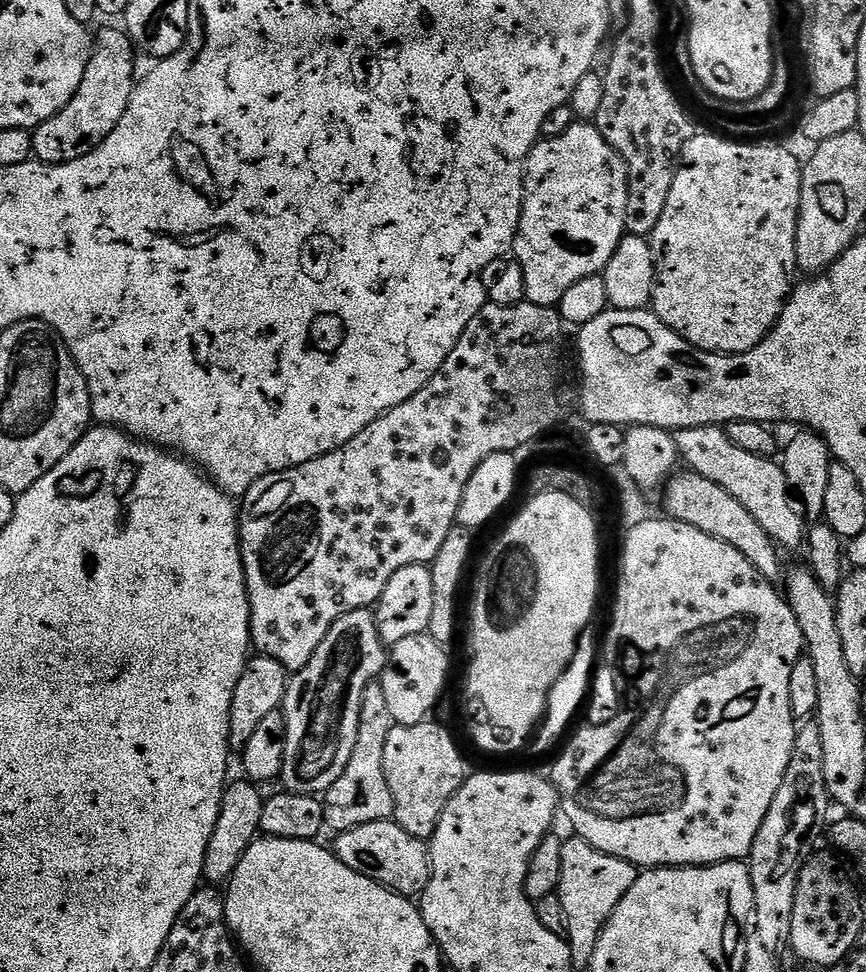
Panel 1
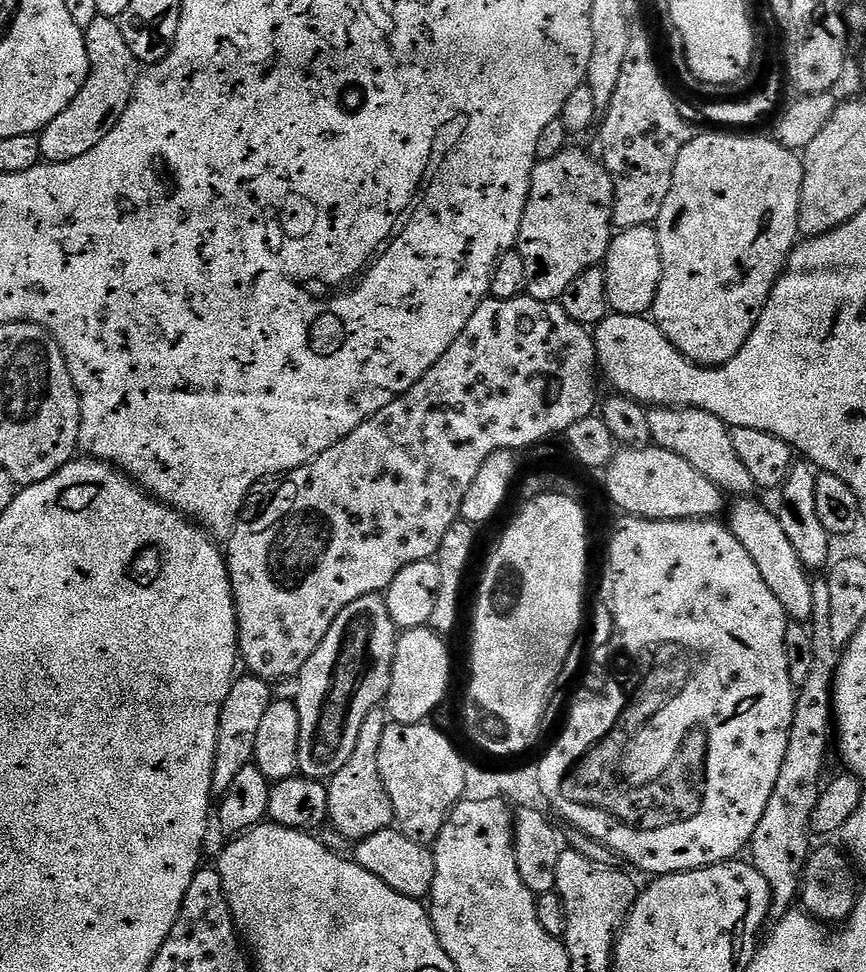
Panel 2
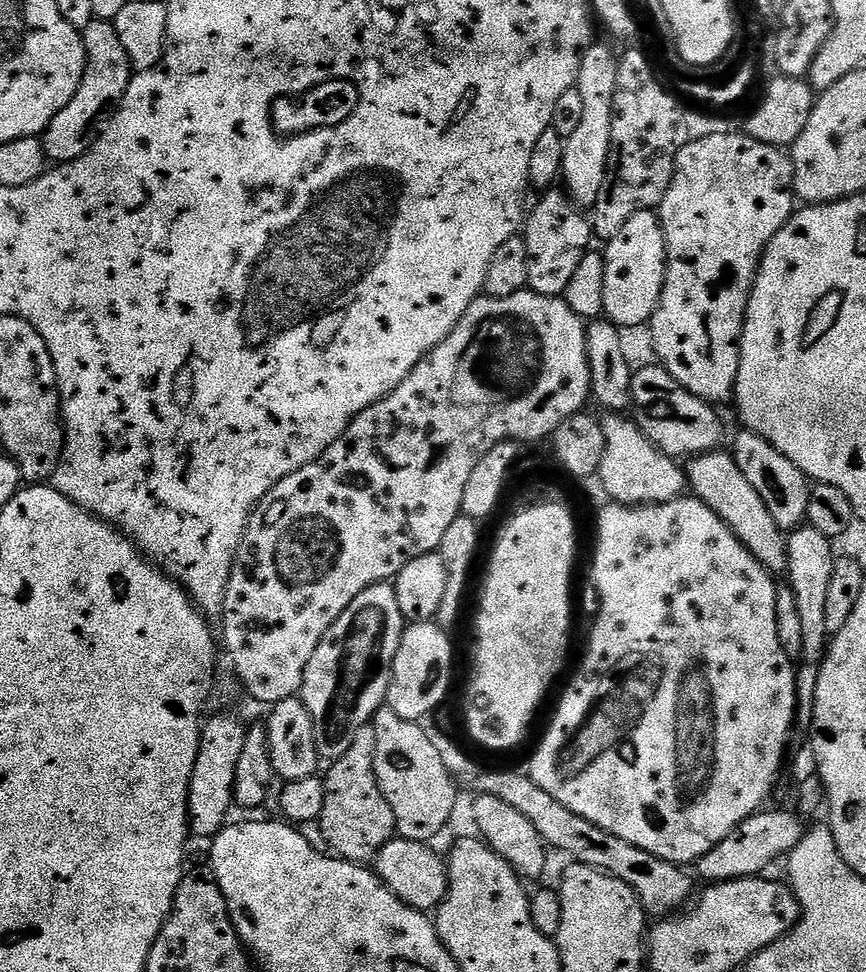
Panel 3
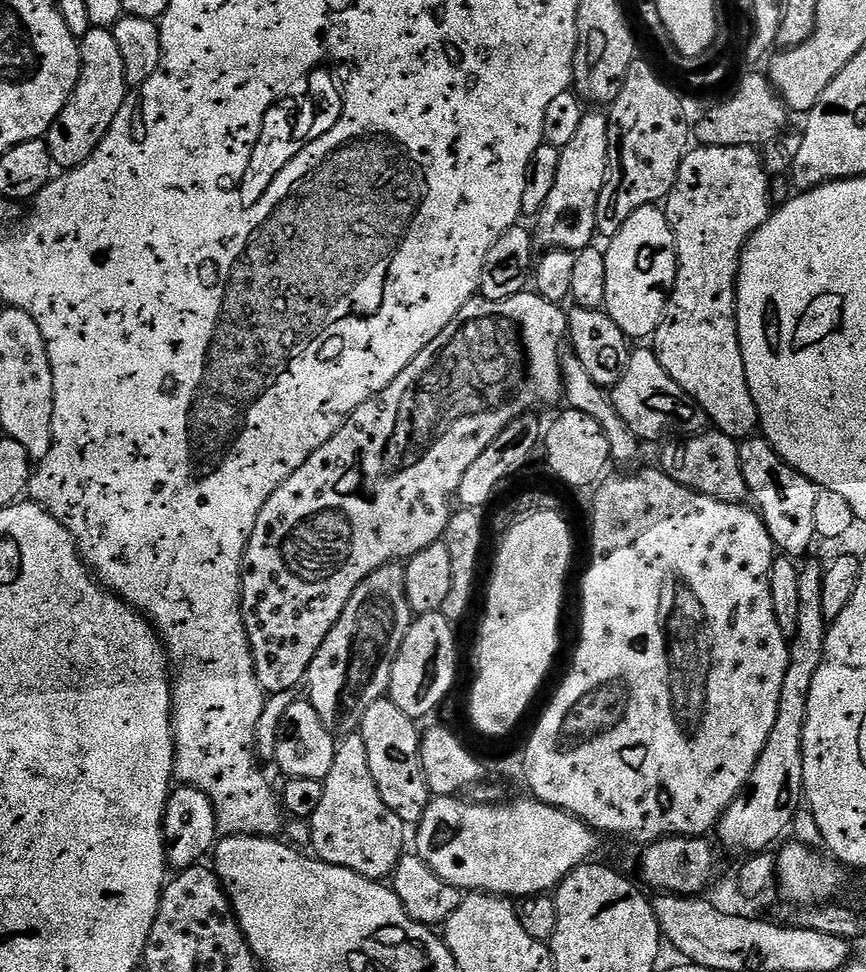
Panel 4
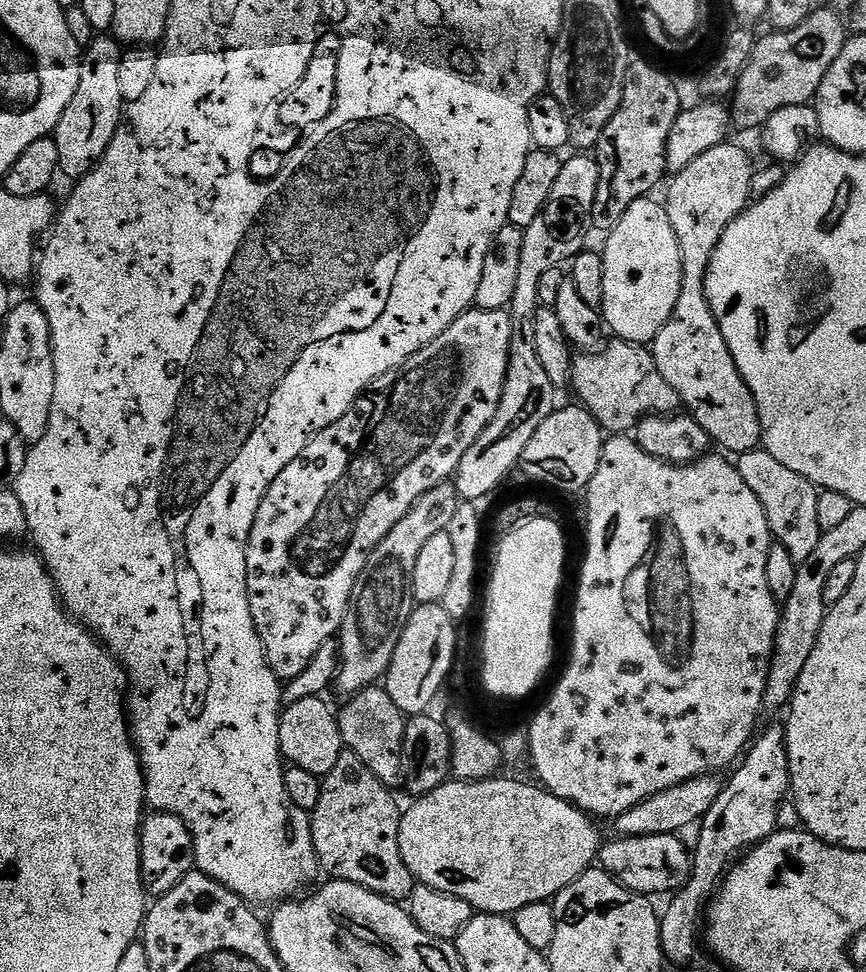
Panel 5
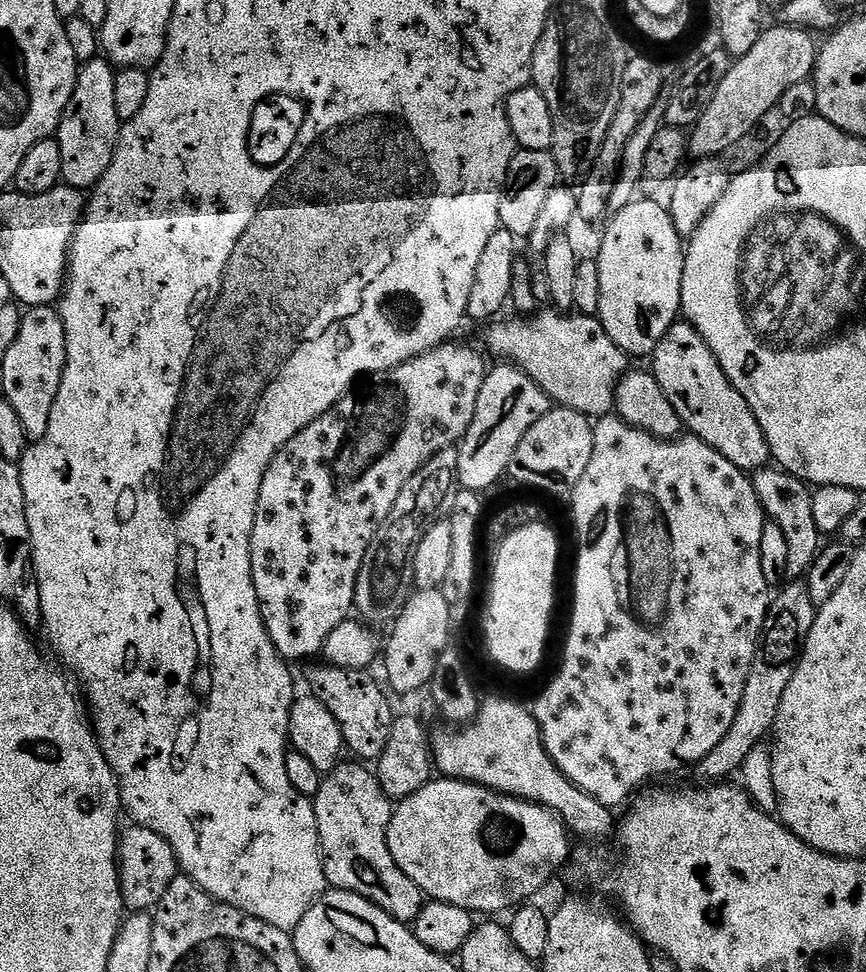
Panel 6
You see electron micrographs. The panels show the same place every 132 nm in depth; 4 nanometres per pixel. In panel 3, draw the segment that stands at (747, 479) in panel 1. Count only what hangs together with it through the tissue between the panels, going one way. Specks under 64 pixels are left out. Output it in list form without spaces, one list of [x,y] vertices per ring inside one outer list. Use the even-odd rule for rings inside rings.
[[[662,366],[656,368],[639,368],[635,369],[632,378],[632,402],[634,405],[634,419],[636,425],[646,434],[650,443],[664,452],[667,456],[673,458],[691,458],[701,456],[703,452],[714,452],[721,447],[724,440],[724,424],[720,421],[720,416],[713,405],[708,404],[702,398],[690,394]]]

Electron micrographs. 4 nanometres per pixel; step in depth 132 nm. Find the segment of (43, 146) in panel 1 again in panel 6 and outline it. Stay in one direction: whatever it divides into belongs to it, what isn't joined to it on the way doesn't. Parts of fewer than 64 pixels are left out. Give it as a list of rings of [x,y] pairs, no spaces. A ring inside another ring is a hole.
[[[97,58],[87,61],[76,73],[76,89],[64,111],[64,119],[56,129],[55,139],[62,150],[61,181],[69,188],[91,190],[96,183],[110,170],[110,162],[114,158],[116,144],[120,141],[122,121],[118,118],[118,110],[114,110],[114,82],[117,69],[107,59]]]

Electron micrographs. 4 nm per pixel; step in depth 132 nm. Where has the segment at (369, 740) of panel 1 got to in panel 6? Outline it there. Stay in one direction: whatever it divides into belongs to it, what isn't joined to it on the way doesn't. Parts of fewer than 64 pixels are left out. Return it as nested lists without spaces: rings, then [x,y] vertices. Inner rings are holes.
[[[341,762],[333,771],[324,776],[322,786],[314,797],[316,805],[316,821],[320,835],[320,857],[324,873],[329,885],[342,892],[353,892],[386,910],[390,918],[400,920],[403,924],[411,925],[424,908],[426,897],[402,870],[398,870],[398,862],[394,862],[394,854],[390,854],[388,845],[388,827],[394,811],[393,801],[382,790],[375,771],[360,762]]]

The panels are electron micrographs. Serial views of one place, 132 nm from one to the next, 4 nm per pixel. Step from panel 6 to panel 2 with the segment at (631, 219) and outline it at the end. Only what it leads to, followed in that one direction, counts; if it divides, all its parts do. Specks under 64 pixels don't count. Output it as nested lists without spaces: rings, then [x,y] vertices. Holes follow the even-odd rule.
[[[638,226],[617,231],[602,267],[606,274],[609,309],[618,316],[644,316],[651,309],[662,274],[662,254],[655,227]]]

